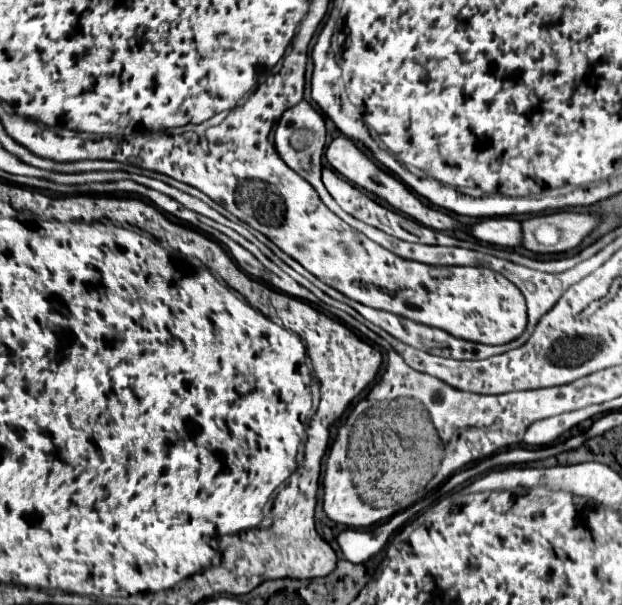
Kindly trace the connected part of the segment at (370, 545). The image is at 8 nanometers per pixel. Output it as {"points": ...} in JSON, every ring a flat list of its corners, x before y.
{"points":[[400,512,392,516,388,522,372,528,372,530,344,530,338,534,338,544,344,552,344,558,354,564,364,564,372,556,376,556,394,530,398,530,406,520,410,518,410,512]]}

